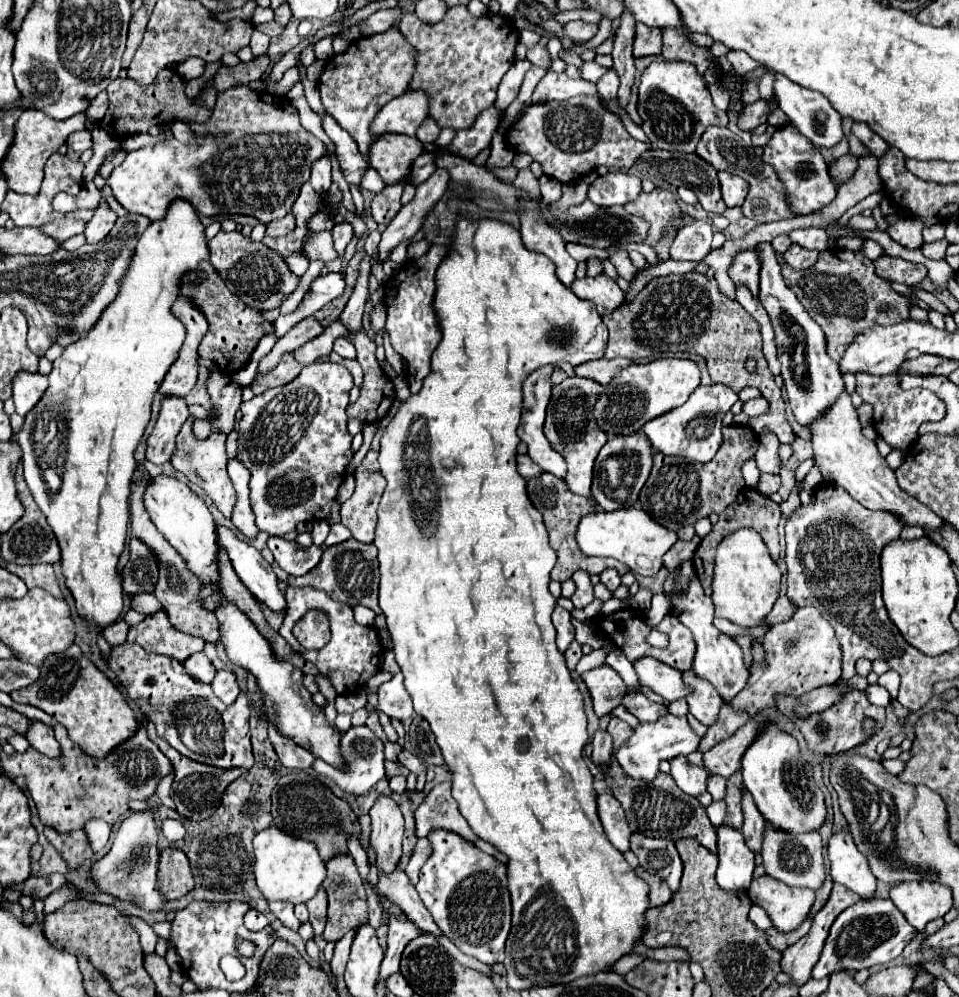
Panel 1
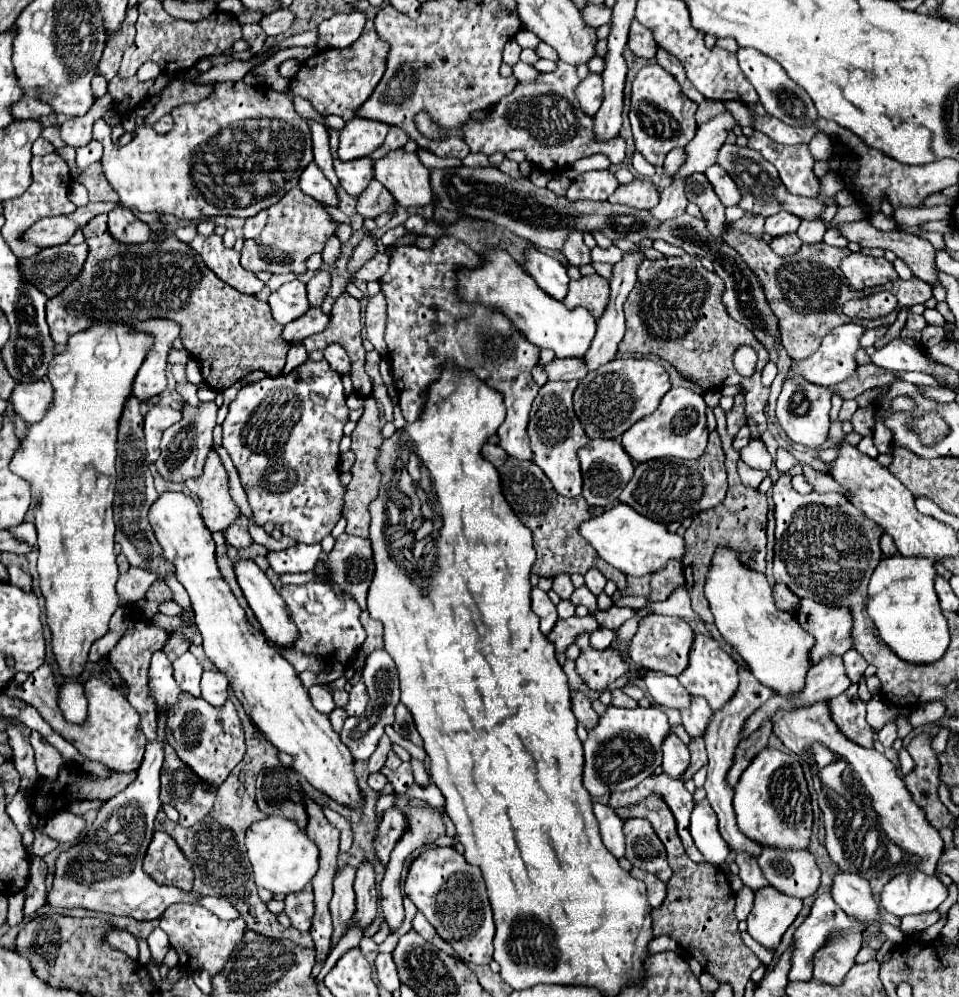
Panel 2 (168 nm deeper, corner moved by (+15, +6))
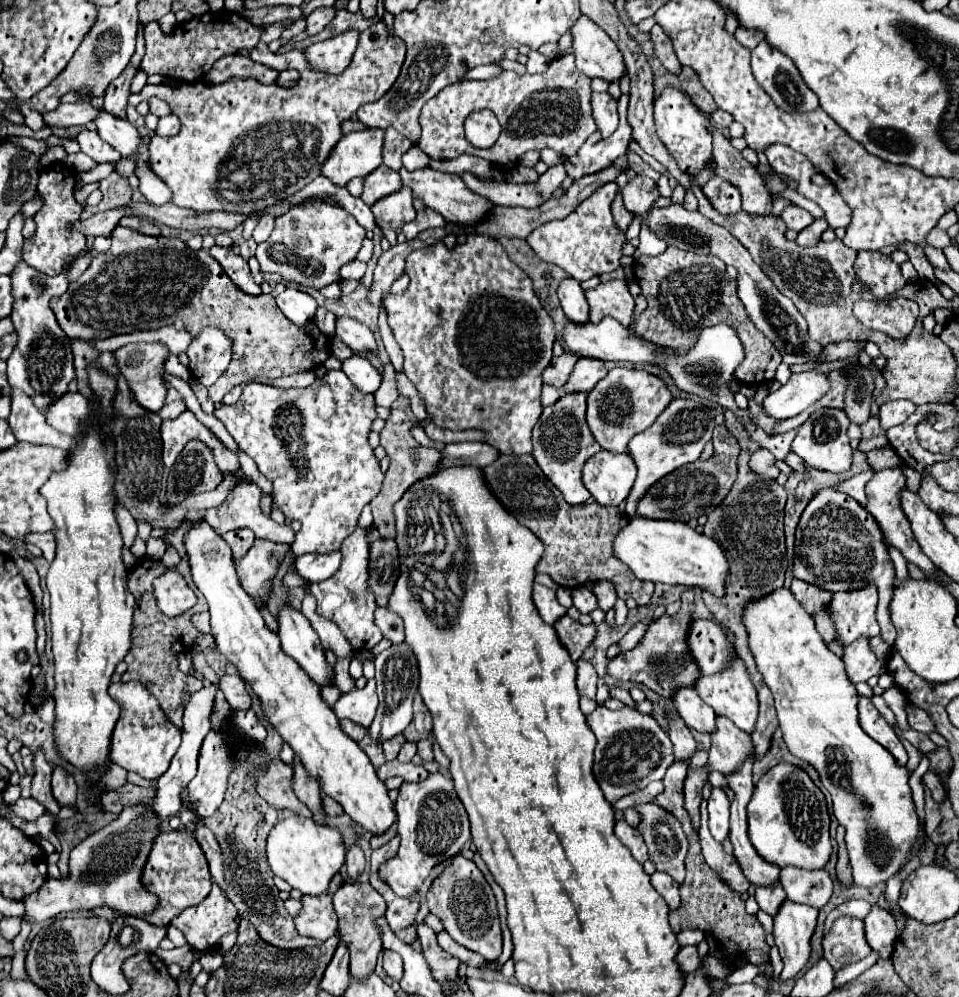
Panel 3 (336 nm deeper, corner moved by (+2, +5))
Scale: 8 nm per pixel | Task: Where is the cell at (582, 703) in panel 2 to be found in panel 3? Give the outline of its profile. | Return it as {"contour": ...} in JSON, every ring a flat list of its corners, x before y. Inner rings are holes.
{"contour":[[582,658,576,662,578,666,578,678,576,678,576,686,578,686,578,692,582,696,588,696,588,698,594,698,596,696,596,670,590,662,584,662]]}

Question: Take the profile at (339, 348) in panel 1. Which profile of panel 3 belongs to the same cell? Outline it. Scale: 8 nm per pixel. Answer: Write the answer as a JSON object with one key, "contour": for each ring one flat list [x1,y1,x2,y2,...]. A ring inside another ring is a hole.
{"contour":[[352,356,348,360,342,362,342,370,348,374,348,378,352,380,352,384,366,394,374,394,380,388,382,382,382,374,376,366,372,366,366,358,360,356]]}

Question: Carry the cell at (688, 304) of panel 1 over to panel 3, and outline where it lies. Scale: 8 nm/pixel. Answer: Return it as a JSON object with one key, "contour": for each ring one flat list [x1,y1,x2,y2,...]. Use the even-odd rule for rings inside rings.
{"contour":[[668,246,664,254,652,258,640,256,634,262,634,278,648,300,646,310,634,322,634,332,638,336,676,350,688,350,702,328,724,322,738,332,738,338,746,350,744,362,736,368,736,380,744,384,760,384,774,378,776,368,782,362,780,354,774,344,754,326,754,322,750,322,736,294,736,280,728,276,726,264,720,258,698,256,694,252]]}

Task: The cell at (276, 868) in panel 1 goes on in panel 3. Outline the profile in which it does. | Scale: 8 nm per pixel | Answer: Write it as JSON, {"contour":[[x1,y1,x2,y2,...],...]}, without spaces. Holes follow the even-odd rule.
{"contour":[[290,816,278,822,270,832,266,852,268,864,276,876,284,878,292,888,300,890,302,894,316,896,328,890,332,876,344,866,346,846,338,828,318,824,312,818]]}

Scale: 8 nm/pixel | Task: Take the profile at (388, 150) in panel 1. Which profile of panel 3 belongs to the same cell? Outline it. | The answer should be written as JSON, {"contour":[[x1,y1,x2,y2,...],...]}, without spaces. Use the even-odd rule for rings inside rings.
{"contour":[[402,168,400,176,402,176,404,186,412,188,414,198,420,198,428,208,440,212,450,224,470,226,470,222,482,222,482,218,486,218,486,214,490,214,490,210,494,210,494,204,490,200,474,194,468,186,464,186,460,176,440,174,432,168,422,168,422,170,414,170,414,172,408,172,406,168]]}

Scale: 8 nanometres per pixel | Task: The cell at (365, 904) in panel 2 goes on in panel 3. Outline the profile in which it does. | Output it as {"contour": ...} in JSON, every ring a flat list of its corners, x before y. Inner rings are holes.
{"contour":[[346,882,336,894,334,894,334,910,340,920,340,940,350,950,350,976,358,980,366,980,376,966,376,958,382,950,380,934,374,926,374,920,378,916,384,916,386,902,384,898,368,884,368,882]]}

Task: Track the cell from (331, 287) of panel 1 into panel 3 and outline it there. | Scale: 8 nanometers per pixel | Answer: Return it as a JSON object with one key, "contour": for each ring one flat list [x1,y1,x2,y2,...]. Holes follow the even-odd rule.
{"contour":[[286,288,282,294,278,294,276,304,282,310,282,314,298,326,314,318,314,312,316,312,316,300,296,288]]}

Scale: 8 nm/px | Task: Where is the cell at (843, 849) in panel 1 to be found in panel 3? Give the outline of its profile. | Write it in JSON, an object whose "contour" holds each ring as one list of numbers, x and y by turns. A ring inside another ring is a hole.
{"contour":[[874,906,872,912,864,918,864,924,866,924,866,940,870,948,878,952,880,958,890,958,898,938,896,920,890,916,890,912]]}

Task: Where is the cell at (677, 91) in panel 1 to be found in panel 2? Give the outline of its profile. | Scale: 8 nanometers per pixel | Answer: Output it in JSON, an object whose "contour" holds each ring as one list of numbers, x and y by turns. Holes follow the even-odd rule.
{"contour":[[649,63,639,69,633,81,629,119,635,137,635,147,645,155,649,163,661,167,669,151,685,147,691,141,693,133,697,131,695,111,697,103,689,101,689,97,681,93,681,87,677,85,677,81,673,81,673,75,665,73,661,65]]}

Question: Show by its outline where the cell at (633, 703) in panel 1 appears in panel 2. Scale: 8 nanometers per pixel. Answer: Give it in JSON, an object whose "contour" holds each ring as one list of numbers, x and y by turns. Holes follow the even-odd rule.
{"contour":[[617,687,617,689,613,689,611,691,611,695,613,695,613,705,615,707,629,707,629,709,635,709,635,707,639,707,639,703,635,701,635,699,631,699,625,691,623,691,623,687]]}

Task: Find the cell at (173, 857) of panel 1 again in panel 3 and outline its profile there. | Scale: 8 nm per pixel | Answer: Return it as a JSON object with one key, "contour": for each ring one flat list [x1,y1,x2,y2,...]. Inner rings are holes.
{"contour":[[186,830,158,834,148,854,148,862,142,870,142,884,146,886,146,890,150,890,150,894,158,898,158,910,154,910,154,914,150,914,152,918,146,920,154,926,168,926,170,920,176,918,182,910,200,904,210,894,212,878,204,852,194,834]]}

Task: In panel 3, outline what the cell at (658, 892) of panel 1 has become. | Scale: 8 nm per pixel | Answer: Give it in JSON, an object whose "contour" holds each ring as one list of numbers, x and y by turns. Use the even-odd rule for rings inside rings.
{"contour":[[654,872,652,874,652,886,664,896,666,904,670,910,676,910,680,906,680,892,678,892,678,882,670,878,664,872]]}

